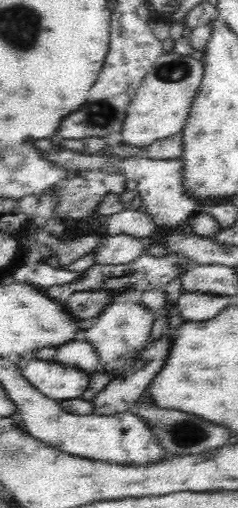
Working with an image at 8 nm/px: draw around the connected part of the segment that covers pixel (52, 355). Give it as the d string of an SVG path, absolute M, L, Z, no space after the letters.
M74 338L60 347L44 347L40 351L34 351L32 357L61 363L87 373L94 372L98 368L96 348L90 342L78 341Z

